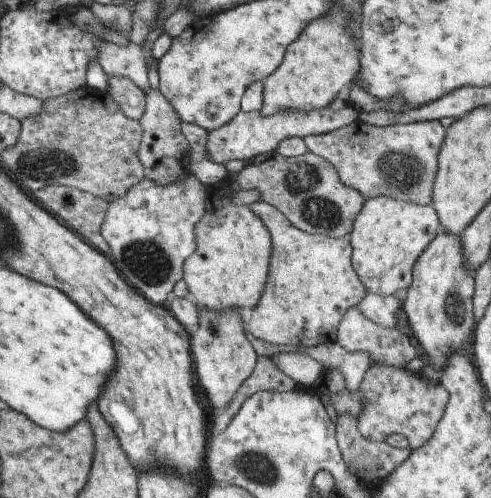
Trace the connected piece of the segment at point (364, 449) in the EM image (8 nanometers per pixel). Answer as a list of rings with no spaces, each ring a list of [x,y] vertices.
[[[347,412],[337,416],[336,424],[336,443],[339,444],[340,453],[343,455],[344,463],[349,466],[351,472],[357,472],[359,476],[363,476],[365,480],[383,480],[397,466],[400,466],[405,458],[410,454],[408,448],[393,448],[384,442],[371,442],[365,440],[357,431],[356,422],[353,416],[349,416]]]

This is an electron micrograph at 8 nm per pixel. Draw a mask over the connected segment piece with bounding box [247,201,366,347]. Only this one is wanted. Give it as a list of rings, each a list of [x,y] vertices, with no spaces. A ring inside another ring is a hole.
[[[266,201],[255,202],[251,205],[251,209],[263,220],[269,230],[273,230],[273,270],[269,274],[269,290],[263,292],[261,301],[252,309],[248,332],[259,340],[275,346],[313,347],[334,343],[344,315],[366,294],[355,268],[352,267],[351,244],[342,237],[306,234],[298,230],[281,210],[277,210]]]

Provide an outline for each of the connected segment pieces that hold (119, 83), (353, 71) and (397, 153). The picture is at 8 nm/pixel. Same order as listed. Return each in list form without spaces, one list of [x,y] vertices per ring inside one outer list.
[[[109,78],[109,92],[124,114],[141,121],[147,107],[147,95],[131,78]]]
[[[333,4],[333,8],[325,12],[325,16],[309,22],[297,41],[289,46],[284,62],[264,81],[264,108],[261,110],[263,116],[269,118],[287,110],[321,110],[341,95],[344,87],[354,79],[360,68],[360,50],[357,50],[357,44],[349,30],[351,22],[343,22],[343,18],[353,16]]]
[[[358,119],[341,129],[303,138],[308,152],[329,162],[344,186],[352,187],[365,200],[384,195],[417,205],[431,205],[431,188],[437,171],[437,154],[444,138],[438,121],[375,127]]]

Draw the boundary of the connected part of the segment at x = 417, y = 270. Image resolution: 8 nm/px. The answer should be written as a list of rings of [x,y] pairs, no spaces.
[[[439,232],[413,264],[411,284],[400,304],[413,339],[429,357],[434,370],[445,364],[449,354],[467,350],[471,340],[475,324],[471,314],[474,272],[467,272],[463,266],[465,256],[461,254],[459,235]]]

